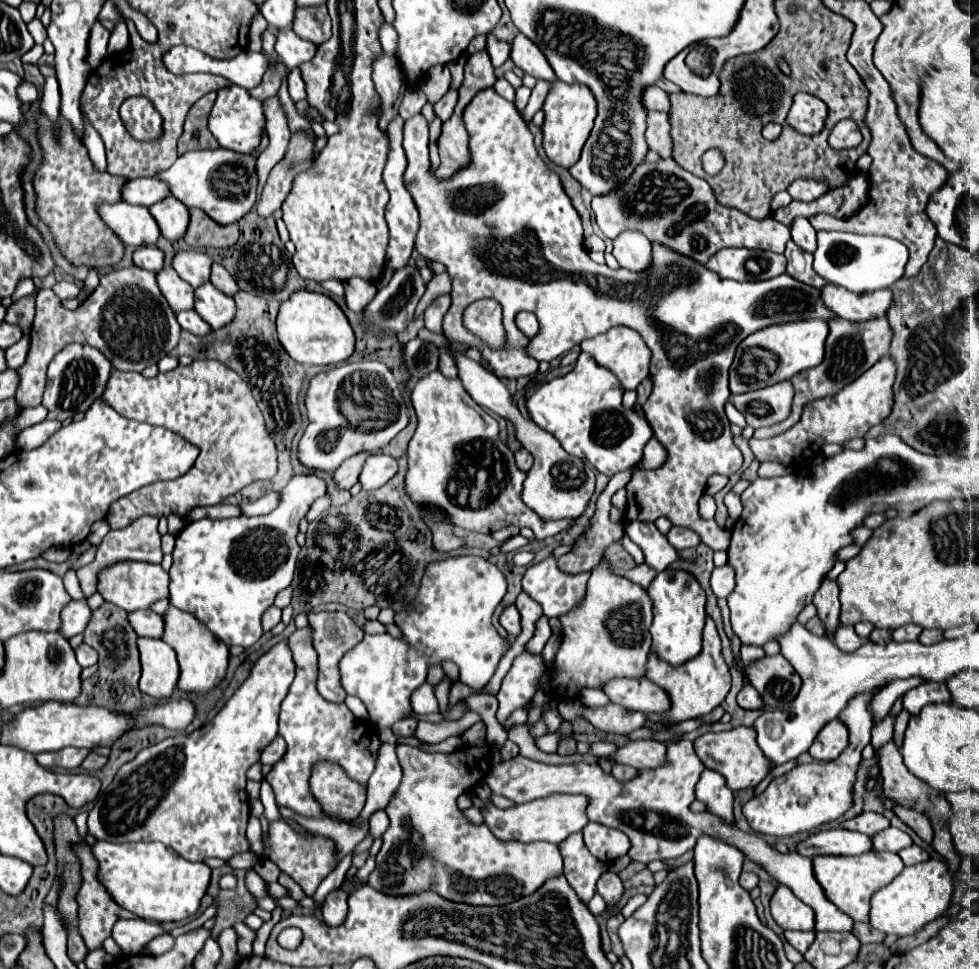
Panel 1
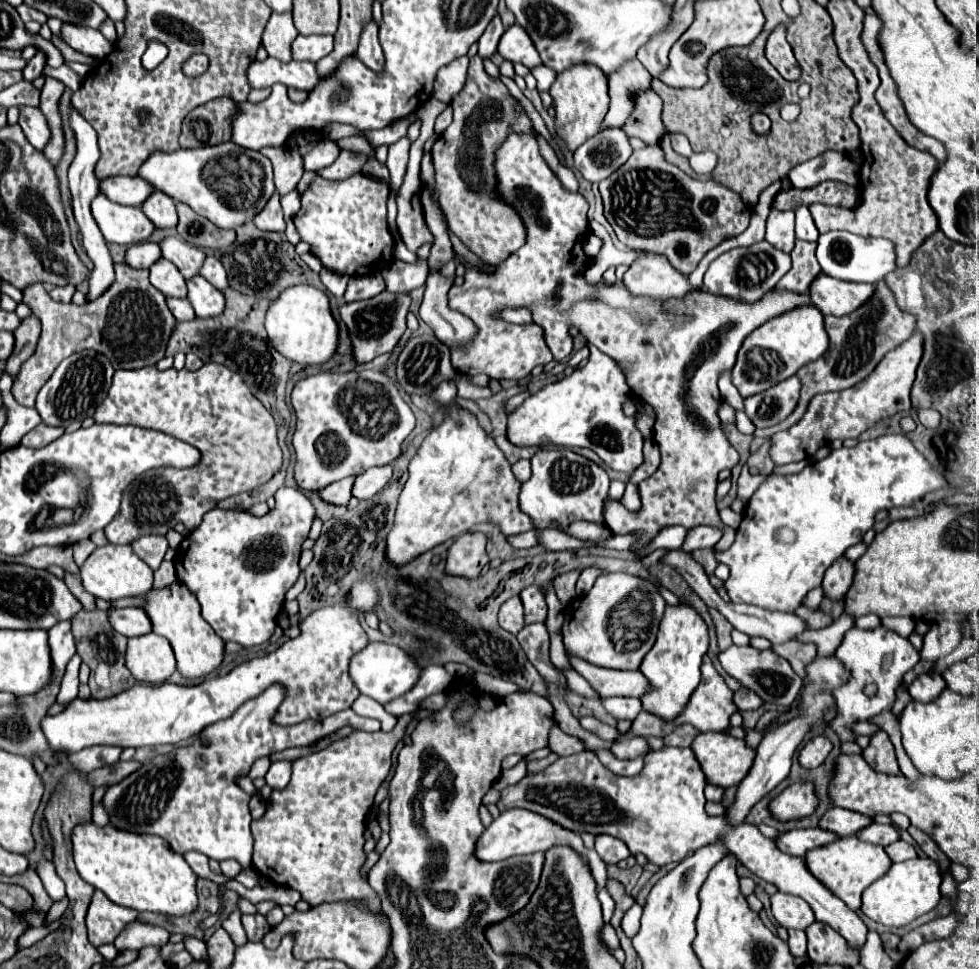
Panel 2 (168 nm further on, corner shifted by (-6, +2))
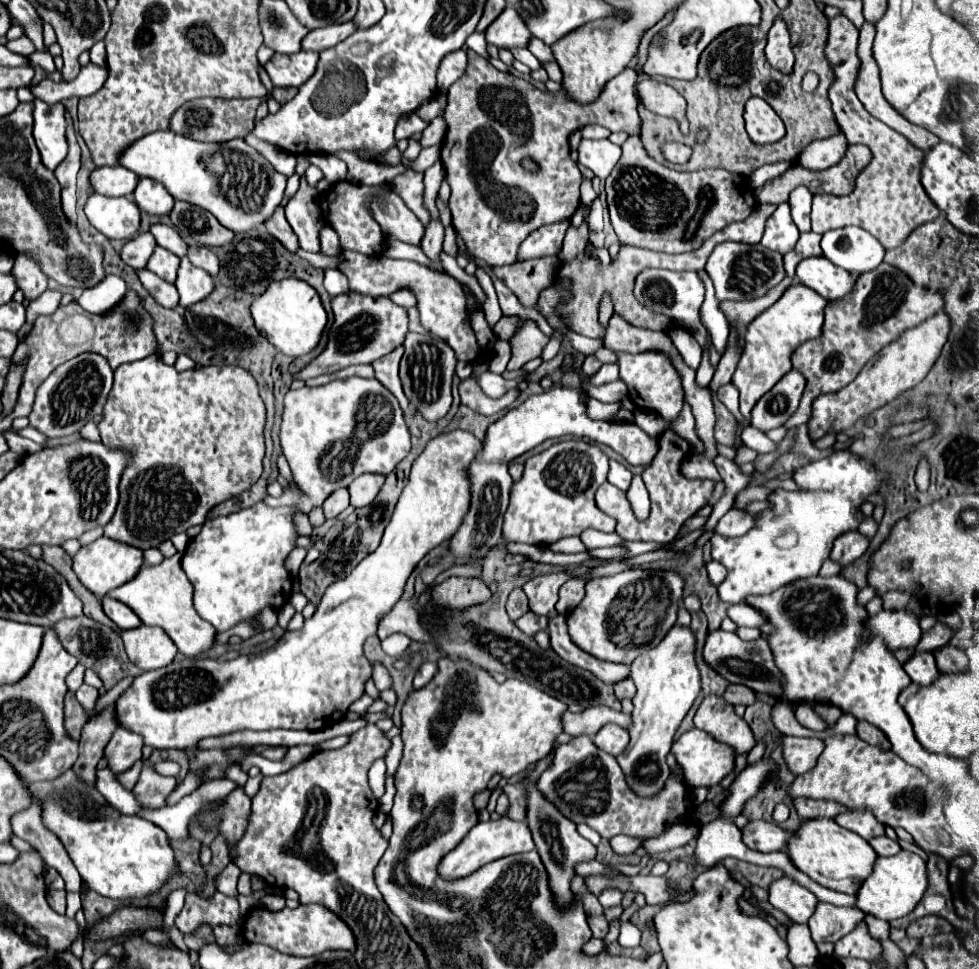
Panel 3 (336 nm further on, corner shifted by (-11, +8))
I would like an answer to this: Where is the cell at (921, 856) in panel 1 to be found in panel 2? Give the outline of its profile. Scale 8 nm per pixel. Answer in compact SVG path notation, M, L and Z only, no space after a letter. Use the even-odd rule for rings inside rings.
M897 840L889 846L885 846L885 852L891 858L891 862L903 862L903 860L909 860L909 858L917 858L917 850L903 840Z

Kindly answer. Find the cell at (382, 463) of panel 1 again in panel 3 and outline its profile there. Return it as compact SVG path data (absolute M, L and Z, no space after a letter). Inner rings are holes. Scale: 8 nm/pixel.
M364 474L364 476L358 476L350 486L348 486L348 492L350 492L350 504L356 506L356 508L362 508L366 504L370 504L376 494L380 492L382 484L384 484L384 478L386 476L372 476L372 474Z

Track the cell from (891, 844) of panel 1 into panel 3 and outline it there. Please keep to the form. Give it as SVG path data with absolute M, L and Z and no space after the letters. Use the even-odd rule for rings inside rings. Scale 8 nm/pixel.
M852 810L850 814L840 814L840 816L836 816L836 822L842 828L860 834L866 840L872 840L872 838L882 836L886 832L884 830L884 824L880 824L872 816L872 812L868 812L868 810Z

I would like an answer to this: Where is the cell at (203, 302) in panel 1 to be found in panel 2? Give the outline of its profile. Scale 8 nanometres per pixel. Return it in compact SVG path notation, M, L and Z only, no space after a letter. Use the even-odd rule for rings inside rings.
M203 276L187 278L187 300L191 302L197 318L211 318L223 312L223 292L211 286Z

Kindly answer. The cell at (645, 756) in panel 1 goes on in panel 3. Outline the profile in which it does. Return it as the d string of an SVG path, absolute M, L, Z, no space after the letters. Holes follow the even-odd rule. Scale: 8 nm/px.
M606 724L598 736L594 736L594 744L598 744L600 750L612 754L612 756L618 756L624 752L624 748L628 746L628 730L626 728L620 728L616 724Z

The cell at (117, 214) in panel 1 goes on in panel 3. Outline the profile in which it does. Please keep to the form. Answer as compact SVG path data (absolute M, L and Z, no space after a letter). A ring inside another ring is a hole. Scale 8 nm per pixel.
M92 194L84 208L90 224L100 230L110 240L128 240L140 230L140 208L136 208L136 202L128 196L122 198L110 198L102 194Z

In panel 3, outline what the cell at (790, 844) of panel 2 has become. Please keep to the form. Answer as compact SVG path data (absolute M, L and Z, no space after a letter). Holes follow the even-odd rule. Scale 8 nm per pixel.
M752 820L746 828L742 828L744 844L752 850L758 850L758 852L786 850L792 838L794 838L794 832L784 830L774 822Z

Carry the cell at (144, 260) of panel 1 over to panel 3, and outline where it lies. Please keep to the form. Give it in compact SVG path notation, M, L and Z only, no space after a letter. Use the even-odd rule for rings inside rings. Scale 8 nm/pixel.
M146 232L146 234L138 234L132 240L128 240L124 248L120 250L120 256L128 266L142 270L146 268L146 262L150 260L154 248L156 248L156 240L150 232Z

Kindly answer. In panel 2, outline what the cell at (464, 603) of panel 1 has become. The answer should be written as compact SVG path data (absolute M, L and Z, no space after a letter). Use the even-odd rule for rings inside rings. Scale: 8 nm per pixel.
M367 644L367 648L363 648L359 654L355 654L355 658L351 660L351 678L355 682L355 686L359 688L361 694L371 696L373 700L377 700L379 704L385 704L401 694L405 694L407 690L411 690L419 678L419 666L415 664L413 658L409 658L407 654L403 654L401 648L393 646L393 644Z

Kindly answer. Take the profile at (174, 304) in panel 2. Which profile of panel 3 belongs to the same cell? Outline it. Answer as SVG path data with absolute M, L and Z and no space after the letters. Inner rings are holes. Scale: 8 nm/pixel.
M138 270L140 282L144 284L144 288L150 292L150 296L156 298L158 304L162 304L164 308L176 308L178 306L178 292L176 286L170 282L160 280L156 274L148 272L148 270Z

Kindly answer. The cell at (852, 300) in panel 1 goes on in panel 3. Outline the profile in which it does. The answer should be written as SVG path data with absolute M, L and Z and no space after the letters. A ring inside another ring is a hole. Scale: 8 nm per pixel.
M826 256L806 258L798 264L796 276L800 284L812 288L826 300L840 300L848 292L852 292L856 284L856 276L834 266Z

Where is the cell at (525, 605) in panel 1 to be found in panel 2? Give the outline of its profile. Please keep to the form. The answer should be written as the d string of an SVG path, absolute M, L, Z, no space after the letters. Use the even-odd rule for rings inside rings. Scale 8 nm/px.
M527 586L519 596L521 596L523 606L525 606L525 624L545 622L547 604L545 604L545 596L541 594L541 588L539 586Z

